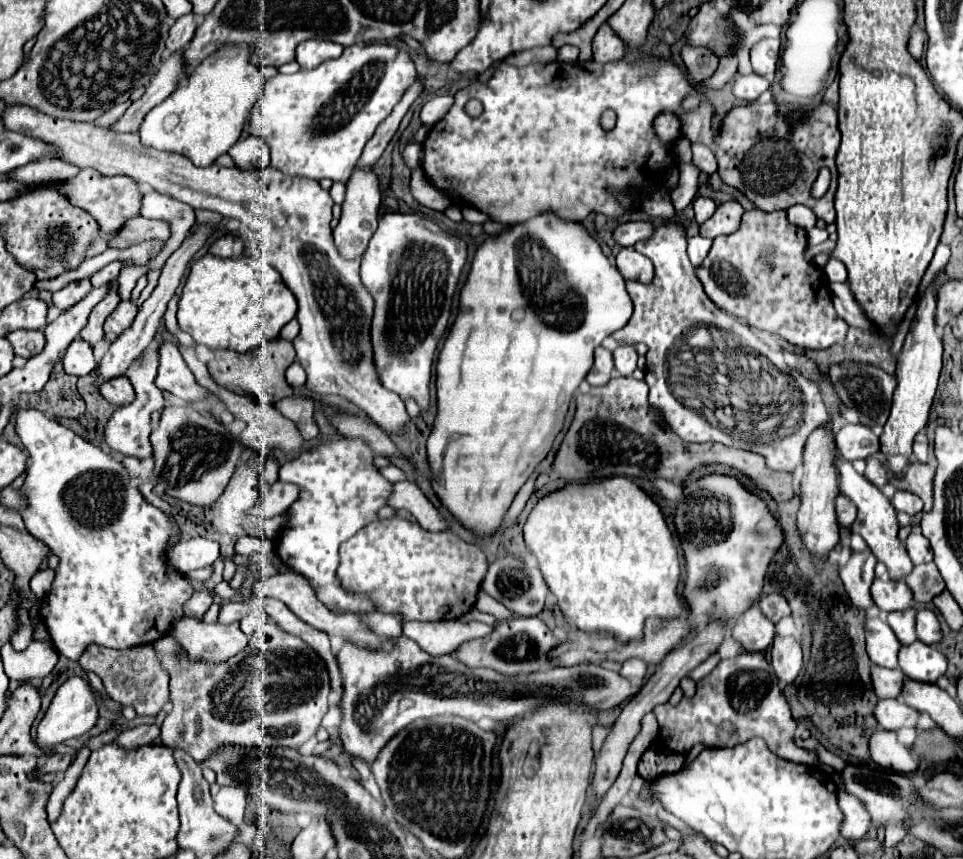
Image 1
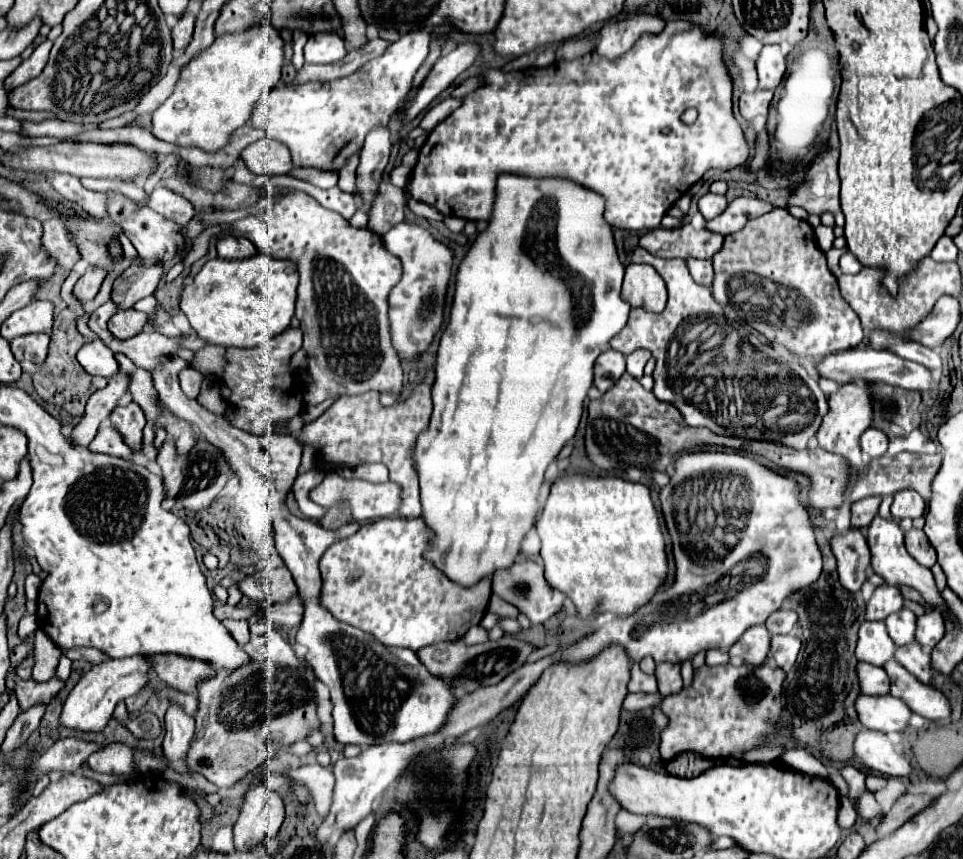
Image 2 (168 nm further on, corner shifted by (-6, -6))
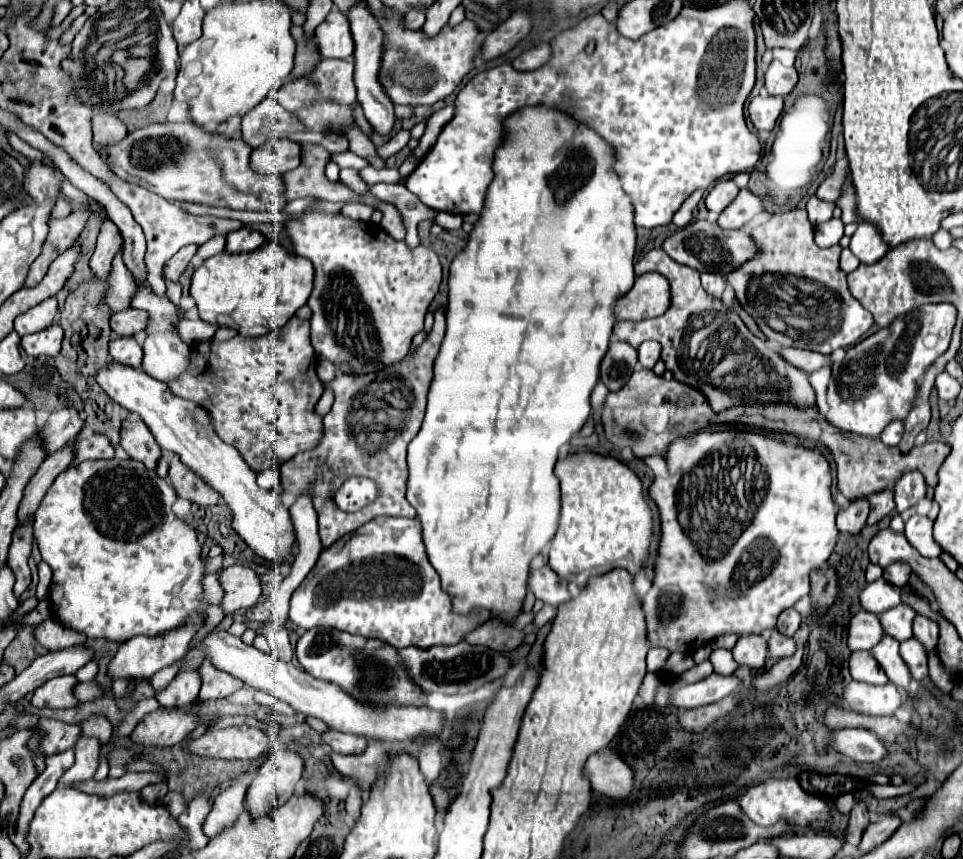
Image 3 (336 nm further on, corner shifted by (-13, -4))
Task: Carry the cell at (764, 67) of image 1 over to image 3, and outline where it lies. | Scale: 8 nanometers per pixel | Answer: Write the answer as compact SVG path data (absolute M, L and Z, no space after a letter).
M772 60L766 70L766 88L772 96L786 96L798 82L796 68L786 68L780 60Z

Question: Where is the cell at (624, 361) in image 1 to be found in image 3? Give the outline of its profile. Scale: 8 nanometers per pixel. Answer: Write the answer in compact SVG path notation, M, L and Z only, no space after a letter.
M642 342L638 346L638 362L644 366L644 368L654 368L654 364L658 362L660 358L660 344L658 342Z

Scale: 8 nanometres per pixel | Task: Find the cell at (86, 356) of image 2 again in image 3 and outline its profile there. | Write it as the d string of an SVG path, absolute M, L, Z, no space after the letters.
M114 338L108 344L108 354L112 362L126 364L132 368L140 368L142 364L142 348L134 338Z

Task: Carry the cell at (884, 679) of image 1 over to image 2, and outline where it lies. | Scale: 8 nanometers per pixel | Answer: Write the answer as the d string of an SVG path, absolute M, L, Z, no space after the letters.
M857 662L857 674L859 674L859 688L861 694L881 696L889 694L889 676L883 668L871 666L867 662Z

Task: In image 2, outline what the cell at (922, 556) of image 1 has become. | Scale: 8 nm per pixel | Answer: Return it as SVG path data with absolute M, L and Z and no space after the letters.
M911 528L905 532L905 548L907 552L923 566L931 568L935 562L937 562L937 554L933 550L933 546L929 544L927 536L923 530L917 530L917 528Z

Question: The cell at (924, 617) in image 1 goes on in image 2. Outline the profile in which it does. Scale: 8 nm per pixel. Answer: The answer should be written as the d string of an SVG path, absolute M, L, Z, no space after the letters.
M927 610L923 616L917 618L915 640L923 648L931 650L943 636L945 636L945 620L937 610Z

